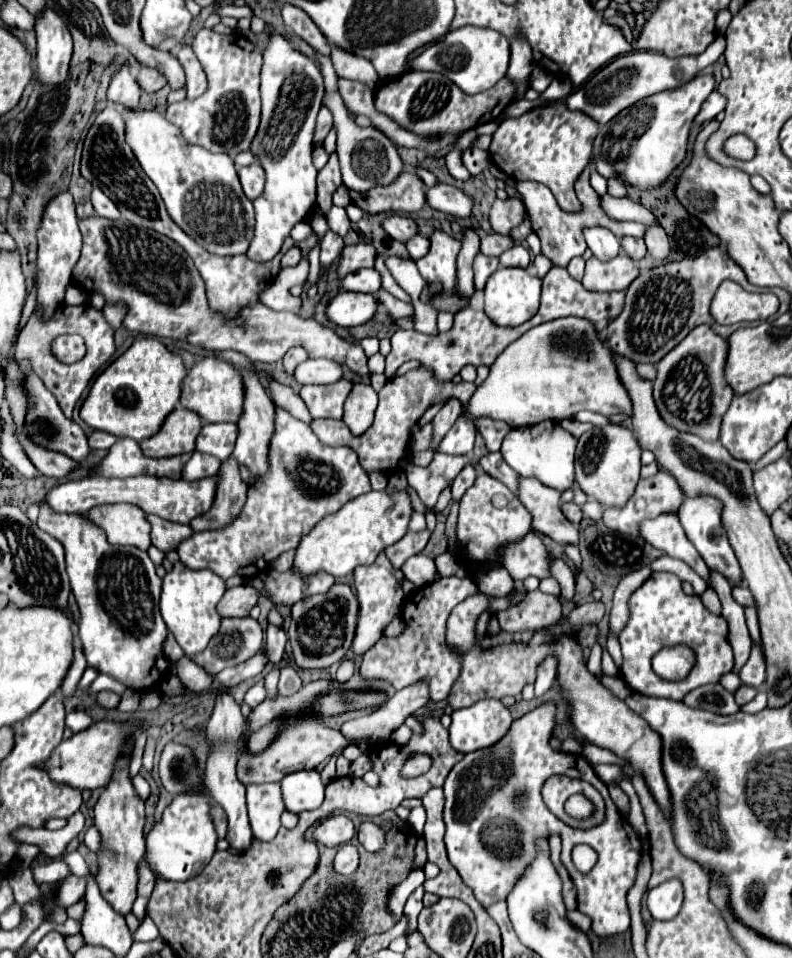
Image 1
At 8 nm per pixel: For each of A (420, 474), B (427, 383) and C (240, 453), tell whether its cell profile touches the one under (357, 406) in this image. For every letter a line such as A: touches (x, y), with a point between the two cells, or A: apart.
A: apart
B: touches (369, 427)
C: apart

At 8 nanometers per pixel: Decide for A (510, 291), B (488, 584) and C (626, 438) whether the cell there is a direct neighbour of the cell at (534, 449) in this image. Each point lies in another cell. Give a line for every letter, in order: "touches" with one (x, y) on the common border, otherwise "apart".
A: apart
B: apart
C: touches (573, 463)

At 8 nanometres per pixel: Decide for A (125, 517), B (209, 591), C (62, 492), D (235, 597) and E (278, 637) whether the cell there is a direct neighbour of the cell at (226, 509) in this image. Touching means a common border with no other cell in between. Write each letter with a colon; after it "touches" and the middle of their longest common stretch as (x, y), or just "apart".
A: apart
B: apart
C: touches (210, 504)
D: apart
E: apart

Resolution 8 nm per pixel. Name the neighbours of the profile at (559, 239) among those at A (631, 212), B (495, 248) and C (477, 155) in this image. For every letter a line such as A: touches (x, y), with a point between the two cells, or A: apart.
A: touches (617, 219)
B: apart
C: apart

